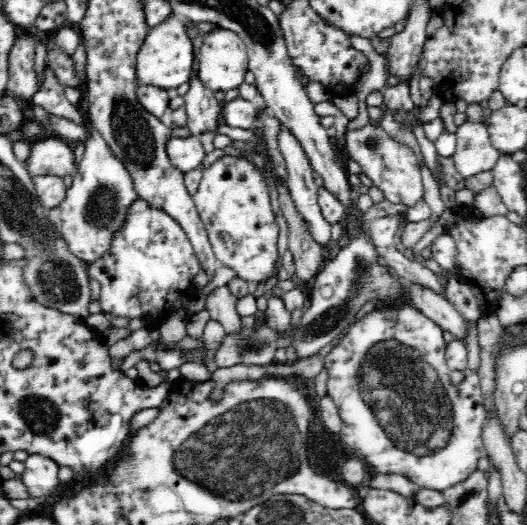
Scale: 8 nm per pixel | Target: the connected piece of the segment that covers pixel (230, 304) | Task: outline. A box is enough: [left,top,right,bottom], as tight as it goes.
[208,285,241,332]

